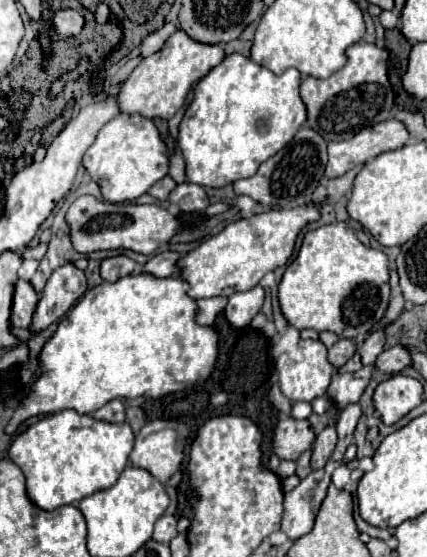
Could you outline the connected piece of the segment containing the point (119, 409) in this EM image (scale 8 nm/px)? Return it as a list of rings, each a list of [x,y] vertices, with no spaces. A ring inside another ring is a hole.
[[[119,399],[105,403],[101,409],[93,413],[93,419],[107,421],[107,423],[123,423],[125,421],[125,407]]]

